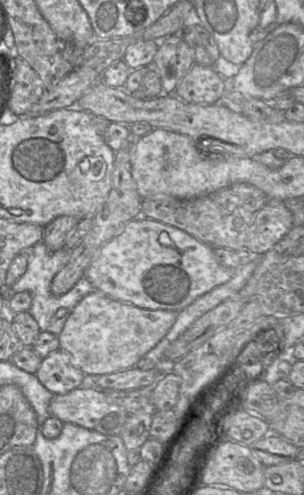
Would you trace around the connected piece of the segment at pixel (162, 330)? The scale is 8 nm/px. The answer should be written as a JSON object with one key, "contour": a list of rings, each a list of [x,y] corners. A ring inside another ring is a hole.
{"contour":[[[99,290],[83,297],[70,312],[62,332],[58,335],[60,349],[66,352],[84,374],[100,376],[113,374],[132,367],[152,350],[175,323],[177,312],[150,310],[115,300]]]}

